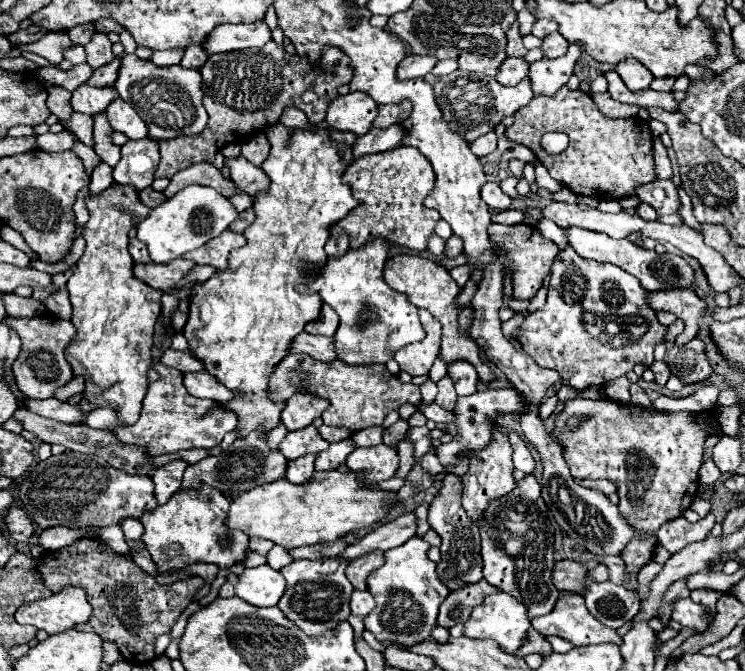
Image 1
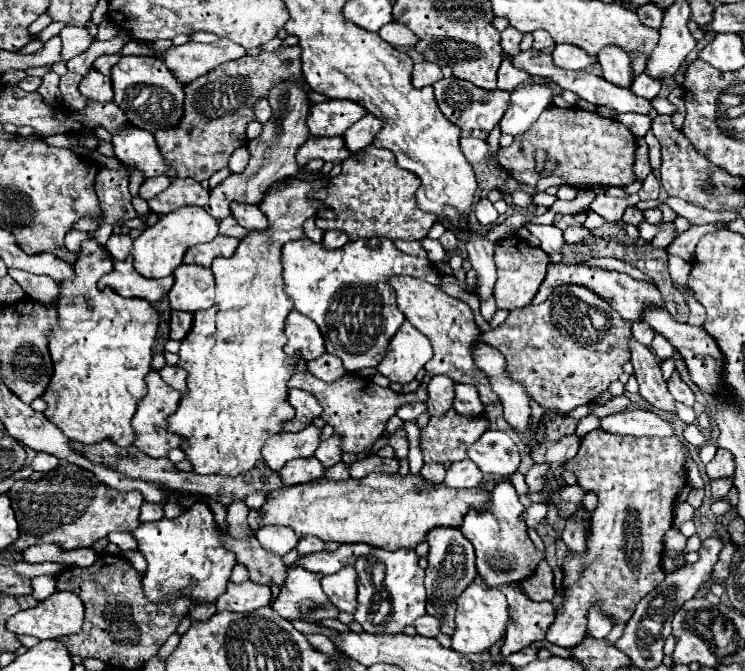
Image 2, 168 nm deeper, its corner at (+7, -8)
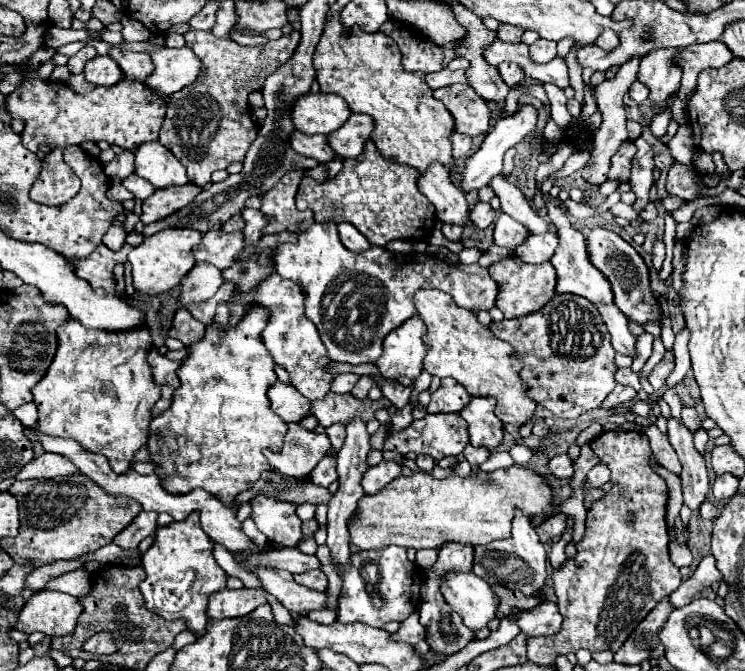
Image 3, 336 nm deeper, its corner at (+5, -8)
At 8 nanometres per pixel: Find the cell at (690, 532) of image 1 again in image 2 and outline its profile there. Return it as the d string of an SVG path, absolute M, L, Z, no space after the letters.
M670 528L670 530L664 534L664 550L674 550L674 552L678 552L678 550L684 550L684 546L686 546L686 536L684 536L680 530Z

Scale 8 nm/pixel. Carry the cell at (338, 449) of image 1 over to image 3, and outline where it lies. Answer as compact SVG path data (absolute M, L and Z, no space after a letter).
M334 424L334 426L328 426L326 430L326 436L330 438L334 450L338 452L338 448L342 448L342 440L346 438L346 430L344 430L344 424Z

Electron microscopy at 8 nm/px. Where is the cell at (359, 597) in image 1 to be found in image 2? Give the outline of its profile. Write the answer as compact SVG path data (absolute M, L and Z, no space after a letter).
M342 568L336 574L322 578L322 588L328 598L342 612L356 612L356 572L354 568Z

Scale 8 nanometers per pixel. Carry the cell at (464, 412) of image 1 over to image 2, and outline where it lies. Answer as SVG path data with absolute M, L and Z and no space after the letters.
M456 410L446 412L440 418L430 418L420 436L420 450L426 464L454 464L468 458L468 446L490 428L488 416L480 420L464 420L456 416Z

